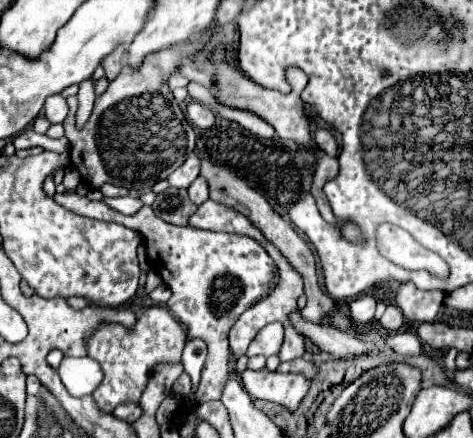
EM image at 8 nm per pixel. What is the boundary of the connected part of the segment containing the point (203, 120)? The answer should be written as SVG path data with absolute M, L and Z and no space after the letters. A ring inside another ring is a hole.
M192 101L192 103L188 103L186 111L188 111L188 121L192 125L196 125L200 129L210 129L214 125L214 113L207 107L204 107L202 103Z

